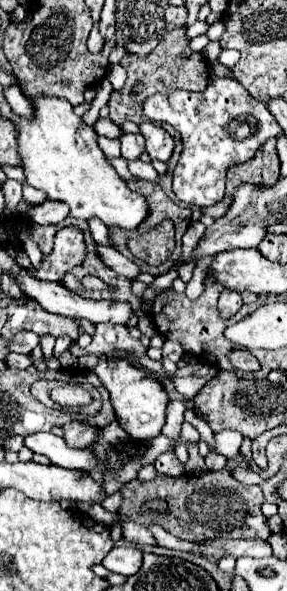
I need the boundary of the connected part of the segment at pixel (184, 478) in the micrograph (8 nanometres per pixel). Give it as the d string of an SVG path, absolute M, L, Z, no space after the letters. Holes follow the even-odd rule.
M228 470L220 472L202 472L202 474L182 474L178 478L170 478L166 474L158 474L150 482L132 480L122 488L122 506L120 512L132 516L140 524L148 524L150 520L162 524L168 532L182 540L202 540L202 538L270 538L268 520L262 514L260 506L264 502L264 494L260 486L240 484ZM164 500L168 504L166 514L148 512L146 502Z

